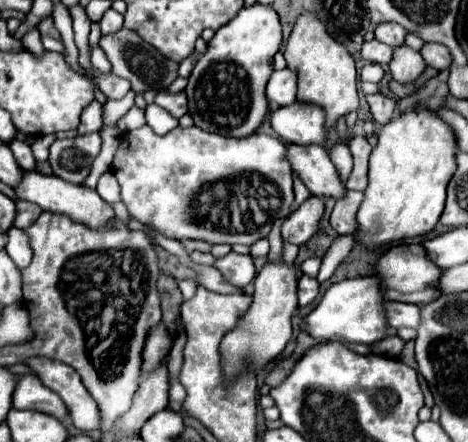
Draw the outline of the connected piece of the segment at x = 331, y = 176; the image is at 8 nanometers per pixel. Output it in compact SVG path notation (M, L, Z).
M287 144L285 158L291 164L291 170L303 180L311 194L325 198L331 196L337 200L343 198L345 186L339 180L337 170L323 146Z

